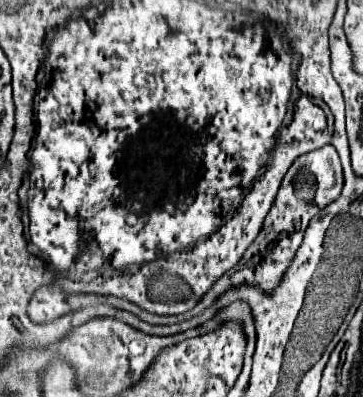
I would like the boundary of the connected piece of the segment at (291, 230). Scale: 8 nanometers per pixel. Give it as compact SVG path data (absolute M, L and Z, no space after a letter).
M325 145L321 149L315 149L299 157L291 165L287 175L283 177L283 185L275 197L275 205L265 217L263 233L259 233L259 237L255 239L255 245L247 249L247 255L243 255L243 261L239 261L239 265L235 265L231 273L225 273L225 277L229 279L229 285L235 285L235 287L255 285L263 293L273 293L281 285L283 275L289 269L303 241L309 221L341 195L343 182L341 161L333 145Z

